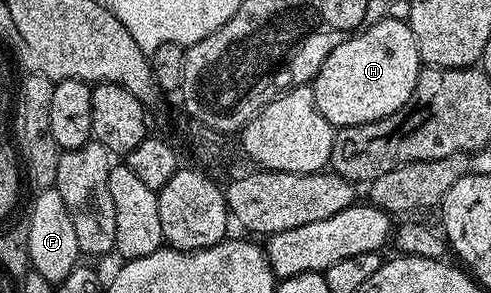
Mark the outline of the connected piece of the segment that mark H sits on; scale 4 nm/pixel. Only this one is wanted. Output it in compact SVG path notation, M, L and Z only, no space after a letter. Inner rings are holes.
M384 17L337 45L313 80L315 104L332 128L365 125L397 113L417 85L421 60L410 22Z

